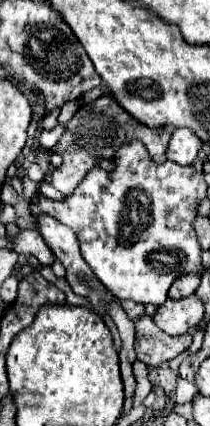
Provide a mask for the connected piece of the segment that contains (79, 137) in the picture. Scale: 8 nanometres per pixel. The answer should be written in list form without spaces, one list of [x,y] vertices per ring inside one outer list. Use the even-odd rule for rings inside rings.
[[[111,95],[99,97],[93,105],[83,105],[67,123],[63,137],[59,139],[59,143],[55,147],[49,149],[49,153],[57,153],[63,157],[61,167],[55,169],[53,173],[53,187],[65,195],[71,195],[75,191],[75,187],[83,181],[85,173],[89,173],[95,165],[97,165],[97,157],[115,159],[115,153],[123,147],[129,145],[131,141],[141,141],[151,159],[155,163],[163,163],[165,161],[165,149],[167,143],[171,139],[169,129],[151,129],[147,125],[141,125],[137,119],[133,119]],[[99,107],[99,109],[97,109]]]

